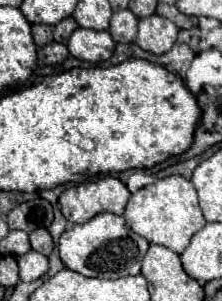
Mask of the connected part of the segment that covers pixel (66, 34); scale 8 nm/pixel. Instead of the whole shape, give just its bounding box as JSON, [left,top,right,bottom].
[55,17,77,43]

